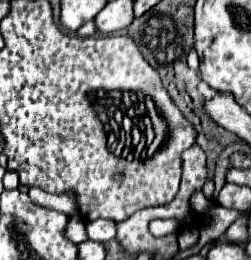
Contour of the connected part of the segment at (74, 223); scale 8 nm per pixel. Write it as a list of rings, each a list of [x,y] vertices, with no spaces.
[[[71,217],[69,219],[69,227],[67,227],[67,235],[73,243],[83,243],[87,241],[87,231],[85,231],[85,221],[81,217]]]

